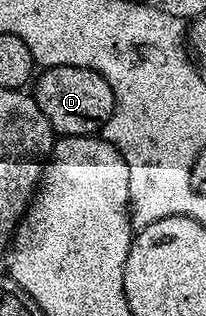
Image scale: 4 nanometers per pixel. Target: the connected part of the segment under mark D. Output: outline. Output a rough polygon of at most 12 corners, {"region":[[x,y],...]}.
{"region":[[46,67],[34,98],[57,136],[96,135],[114,93],[85,67]]}

